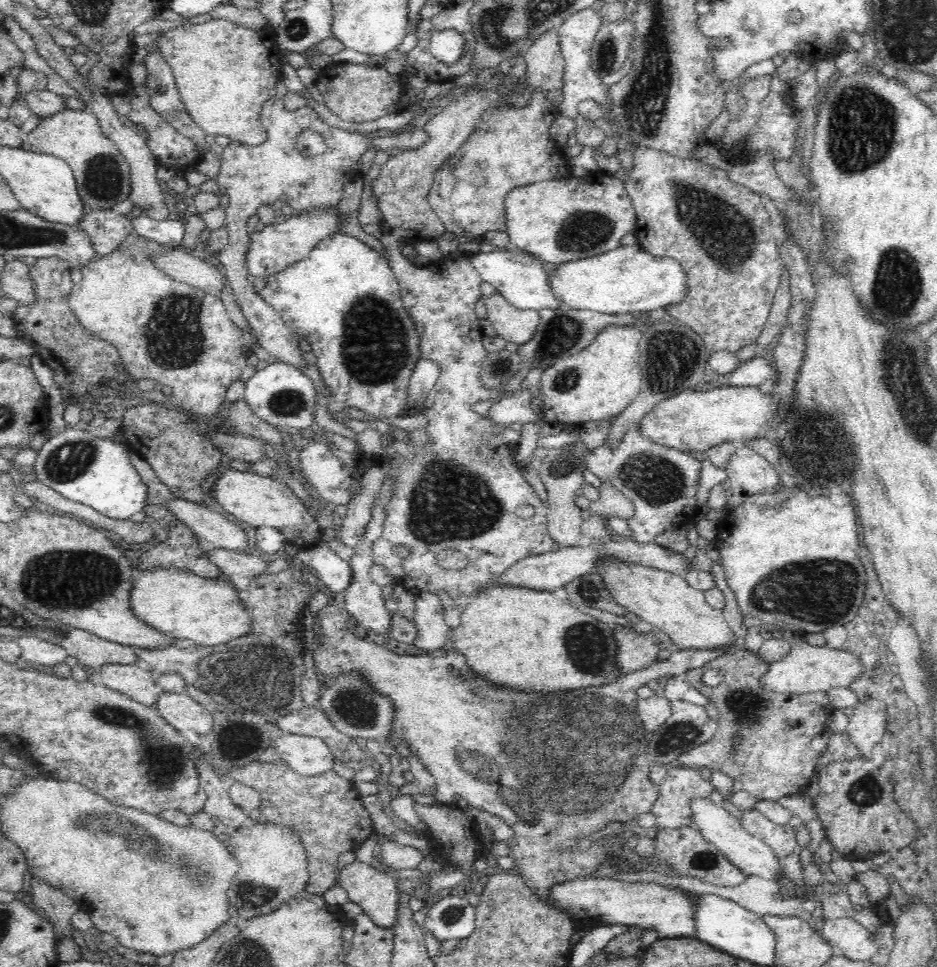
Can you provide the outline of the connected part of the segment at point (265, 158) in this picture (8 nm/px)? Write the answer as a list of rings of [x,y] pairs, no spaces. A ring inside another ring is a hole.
[[[275,96],[262,104],[258,116],[267,132],[266,142],[250,146],[234,141],[220,150],[220,172],[216,182],[220,194],[229,196],[229,204],[225,208],[228,242],[226,248],[219,252],[217,263],[233,288],[235,301],[258,343],[274,356],[276,362],[290,364],[302,372],[307,363],[298,346],[298,338],[278,312],[254,290],[246,262],[251,245],[247,224],[262,204],[272,204],[276,200],[281,200],[296,212],[310,210],[314,206],[336,207],[343,195],[344,182],[357,174],[352,167],[369,149],[370,140],[364,134],[329,126],[315,109],[307,105],[298,110],[288,110],[283,106],[283,99]],[[307,132],[323,138],[326,150],[322,154],[305,154],[298,147],[301,137]]]

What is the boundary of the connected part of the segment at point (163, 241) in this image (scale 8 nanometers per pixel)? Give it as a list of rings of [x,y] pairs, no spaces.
[[[144,214],[133,216],[130,223],[140,236],[156,241],[159,245],[180,246],[184,236],[184,218],[175,215],[166,220],[154,220]]]

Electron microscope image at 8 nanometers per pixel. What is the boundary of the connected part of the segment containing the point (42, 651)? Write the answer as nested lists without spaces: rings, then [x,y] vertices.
[[[34,635],[17,637],[17,641],[21,650],[21,658],[27,660],[30,665],[43,669],[51,668],[68,656],[65,648],[58,643],[48,642],[46,639]]]

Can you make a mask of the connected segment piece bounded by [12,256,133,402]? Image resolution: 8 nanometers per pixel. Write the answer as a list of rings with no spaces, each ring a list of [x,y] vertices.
[[[56,256],[30,260],[31,288],[36,292],[36,303],[28,306],[18,303],[12,320],[17,339],[34,348],[35,354],[49,367],[56,384],[72,390],[78,397],[95,396],[104,402],[100,392],[104,386],[109,385],[110,380],[124,386],[133,380],[118,350],[83,329],[74,313],[70,312],[67,298],[74,286],[67,275],[70,268],[69,264]]]

